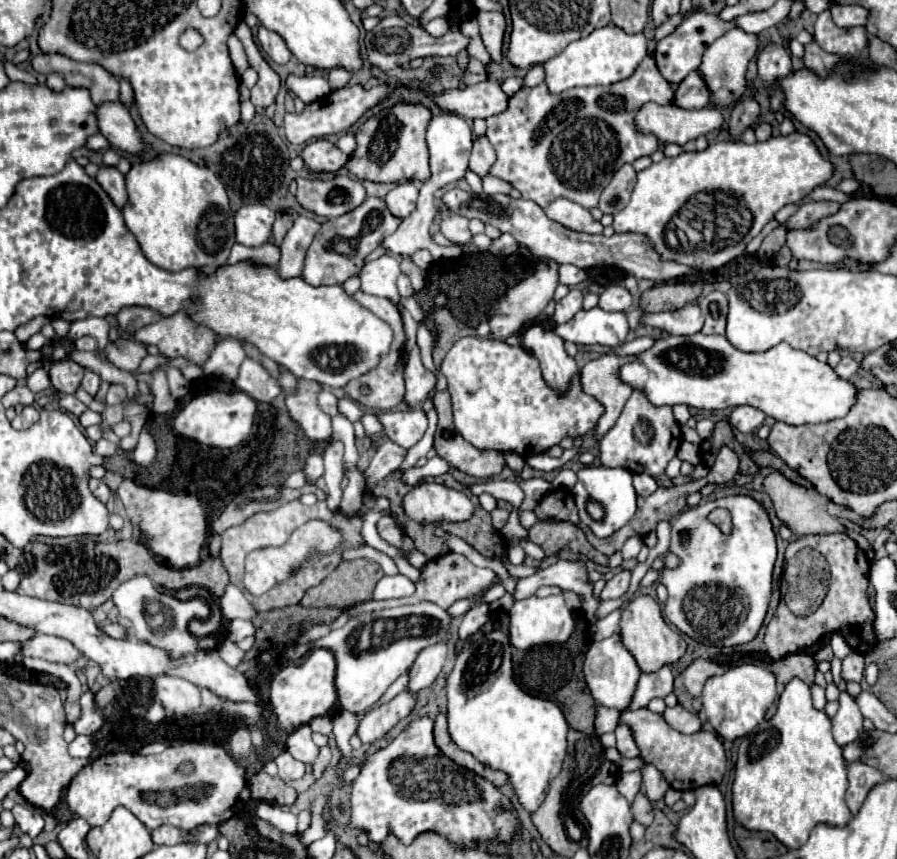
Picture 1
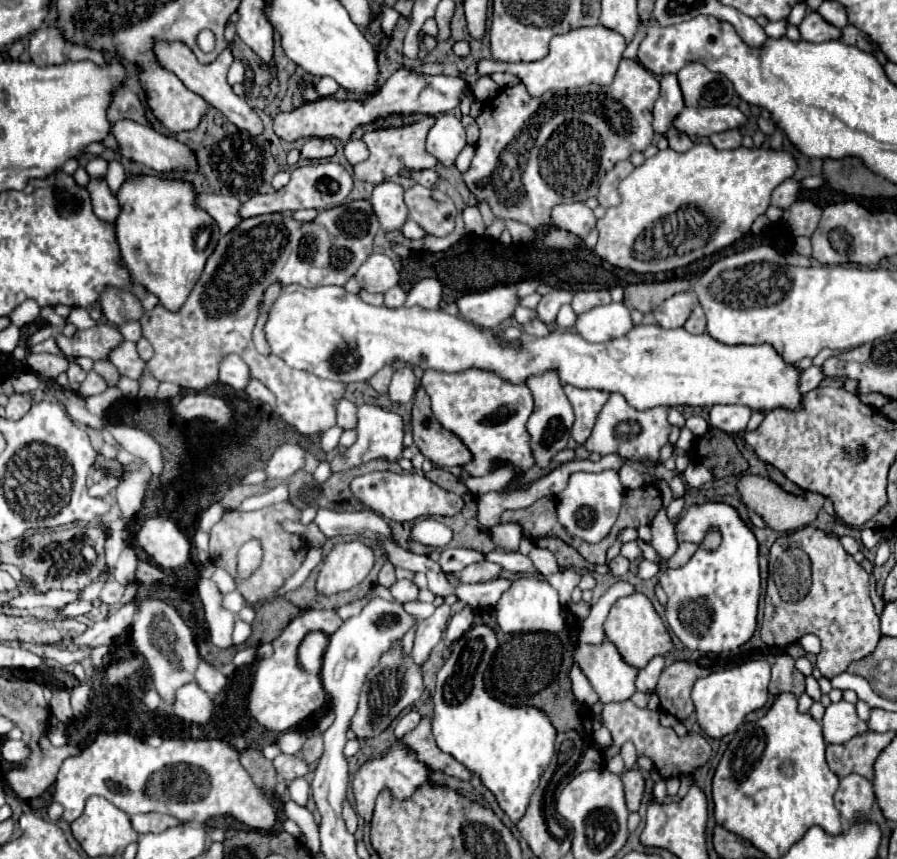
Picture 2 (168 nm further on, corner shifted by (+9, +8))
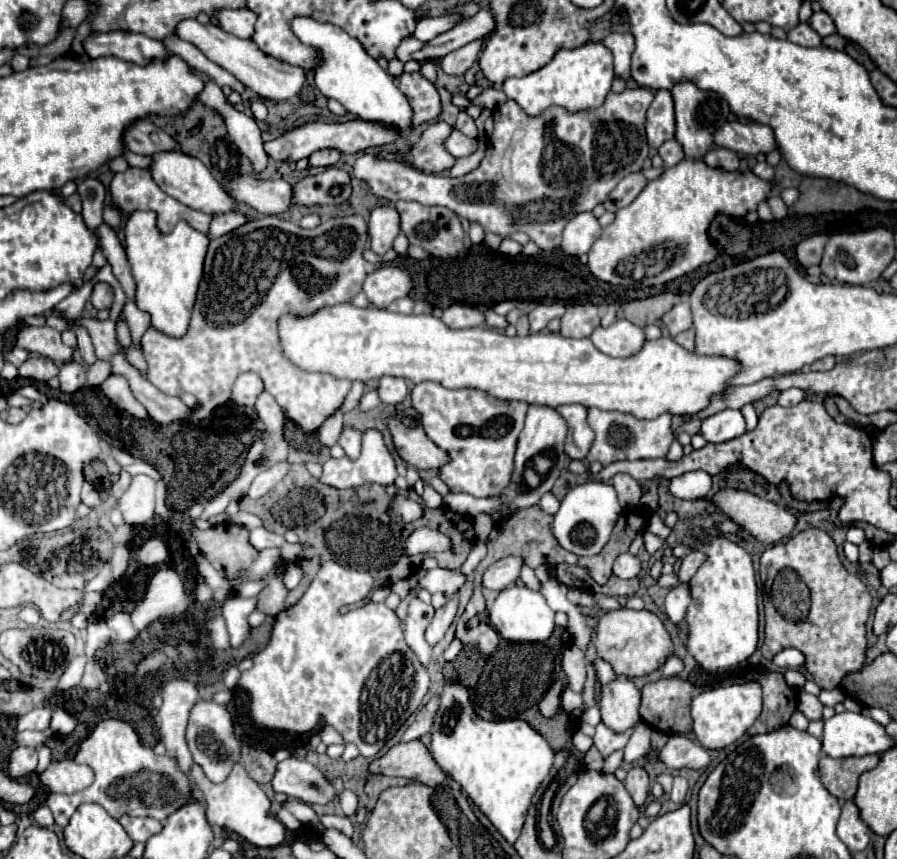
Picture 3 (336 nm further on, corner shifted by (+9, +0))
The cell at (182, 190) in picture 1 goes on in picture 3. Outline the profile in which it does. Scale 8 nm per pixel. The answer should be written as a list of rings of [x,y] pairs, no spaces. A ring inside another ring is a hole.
[[[133,211],[125,219],[125,229],[123,229],[125,231],[125,253],[129,259],[135,283],[137,283],[135,303],[139,309],[143,309],[151,315],[151,325],[155,329],[159,329],[171,337],[181,337],[181,335],[185,335],[187,325],[189,325],[189,315],[191,315],[191,309],[195,303],[199,279],[203,275],[203,259],[205,259],[205,253],[209,247],[209,237],[195,231],[185,221],[177,223],[171,233],[161,233],[155,223],[157,223],[155,211]]]

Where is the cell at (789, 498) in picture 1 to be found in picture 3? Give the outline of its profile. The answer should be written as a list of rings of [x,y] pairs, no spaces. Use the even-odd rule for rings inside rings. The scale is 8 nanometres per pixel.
[[[721,489],[721,491],[715,493],[713,501],[737,525],[741,525],[745,531],[749,531],[759,541],[769,543],[769,545],[773,545],[773,543],[781,541],[783,537],[787,537],[793,531],[795,523],[797,523],[797,515],[795,513],[791,513],[789,509],[785,509],[785,507],[781,507],[781,505],[765,499],[765,497],[753,495],[749,491],[741,491],[741,489]]]

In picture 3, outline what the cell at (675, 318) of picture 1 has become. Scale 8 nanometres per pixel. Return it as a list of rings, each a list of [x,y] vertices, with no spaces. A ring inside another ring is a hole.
[[[687,301],[677,303],[671,311],[667,311],[667,313],[661,317],[661,323],[663,323],[663,327],[669,331],[671,337],[675,337],[675,335],[679,335],[681,331],[689,329],[691,323],[693,323],[689,303],[687,303]]]

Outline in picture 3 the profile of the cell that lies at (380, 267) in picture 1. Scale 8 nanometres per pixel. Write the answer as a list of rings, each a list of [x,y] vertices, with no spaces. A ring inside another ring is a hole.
[[[381,265],[369,273],[363,283],[363,291],[367,293],[367,299],[373,307],[389,307],[389,303],[395,299],[407,297],[411,287],[411,277],[403,269],[391,265]]]

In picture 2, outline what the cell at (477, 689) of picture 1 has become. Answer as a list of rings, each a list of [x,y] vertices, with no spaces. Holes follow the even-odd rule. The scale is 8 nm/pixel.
[[[471,627],[453,647],[445,665],[437,673],[433,695],[433,737],[437,747],[453,755],[495,795],[505,815],[517,823],[527,807],[533,791],[539,785],[555,753],[555,735],[549,717],[535,707],[509,707],[493,699],[483,689],[483,673],[497,649],[497,637],[491,627]]]

